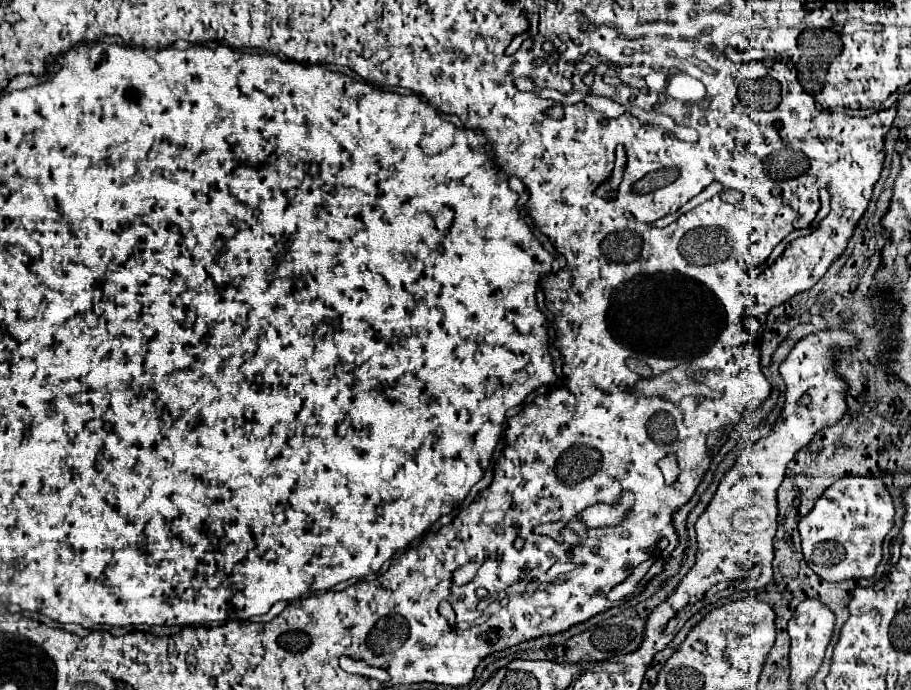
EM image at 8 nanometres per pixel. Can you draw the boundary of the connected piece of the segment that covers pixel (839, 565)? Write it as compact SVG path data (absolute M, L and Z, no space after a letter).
M843 477L835 481L798 523L807 565L827 581L873 577L881 561L881 543L893 527L893 503L877 477Z

